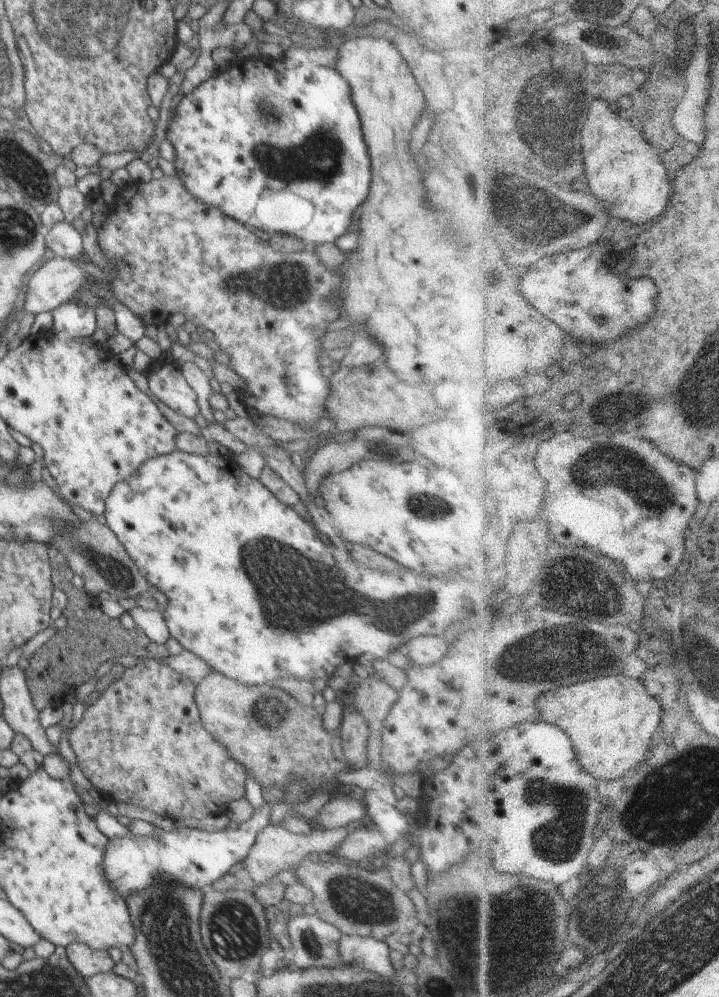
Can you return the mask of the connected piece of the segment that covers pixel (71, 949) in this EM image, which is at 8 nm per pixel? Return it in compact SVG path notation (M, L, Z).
M80 942L69 945L65 950L72 966L82 977L112 971L115 966L106 950L92 950L90 946Z

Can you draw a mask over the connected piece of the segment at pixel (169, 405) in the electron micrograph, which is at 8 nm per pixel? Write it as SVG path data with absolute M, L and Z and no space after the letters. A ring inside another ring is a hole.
M165 356L154 363L146 375L150 394L162 402L170 413L194 419L201 412L197 395L184 379L177 361Z

